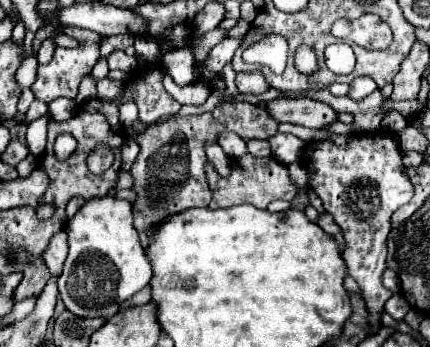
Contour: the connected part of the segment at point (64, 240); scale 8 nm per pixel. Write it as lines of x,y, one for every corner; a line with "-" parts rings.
60,230
60,232
56,232
56,234
50,238
46,250
42,252
42,260
44,260
44,264
50,268
52,274
60,276
62,264
64,264
64,260
66,260
66,254
68,254
68,236
66,236
64,230

